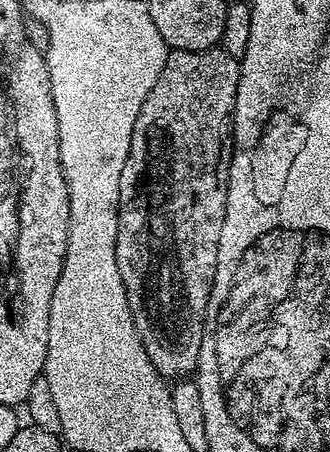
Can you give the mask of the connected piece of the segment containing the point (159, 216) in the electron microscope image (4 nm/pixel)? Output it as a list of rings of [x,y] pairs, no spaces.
[[[221,48],[204,51],[171,49],[166,55],[164,72],[160,72],[160,80],[156,80],[156,84],[152,84],[152,92],[148,92],[148,96],[140,108],[140,116],[136,116],[136,124],[132,128],[132,144],[128,148],[128,156],[124,160],[124,172],[120,172],[116,268],[120,268],[120,280],[124,280],[128,308],[132,312],[136,332],[144,344],[144,352],[148,352],[148,360],[156,368],[159,376],[167,380],[189,379],[198,369],[202,333],[206,327],[206,309],[216,276],[220,228],[224,228],[224,212],[226,211],[228,180],[230,179],[230,157],[234,155],[234,105],[236,104],[236,88],[241,75],[239,59],[228,56],[226,51]]]

